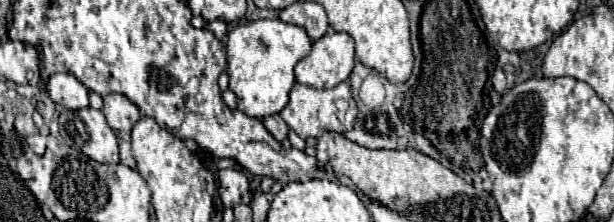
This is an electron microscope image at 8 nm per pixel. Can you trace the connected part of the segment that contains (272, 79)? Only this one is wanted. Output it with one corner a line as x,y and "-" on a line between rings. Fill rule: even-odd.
279,18
237,24
227,36
229,90
237,96
237,110
251,118
279,114
289,102
289,92
295,84
293,68
309,52
311,38
301,26
287,24

